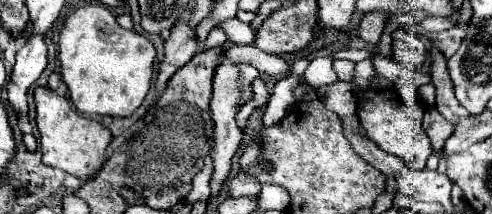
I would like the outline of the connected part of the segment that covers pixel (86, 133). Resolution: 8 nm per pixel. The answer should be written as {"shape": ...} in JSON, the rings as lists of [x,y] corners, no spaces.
{"shape":[[[40,86],[34,90],[36,100],[36,124],[40,130],[40,146],[42,146],[42,162],[52,168],[60,168],[76,178],[92,178],[94,172],[102,166],[104,152],[112,140],[108,128],[98,124],[96,120],[80,116],[70,108],[70,102],[64,96],[58,96],[48,86]]]}

